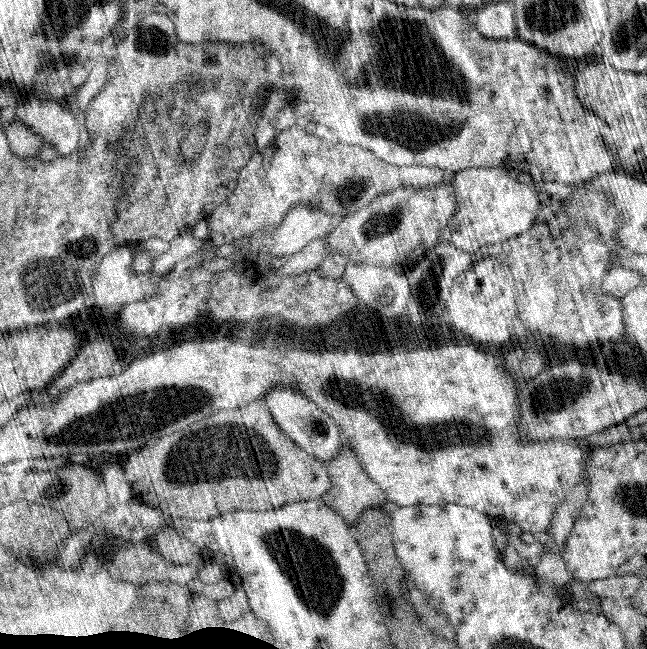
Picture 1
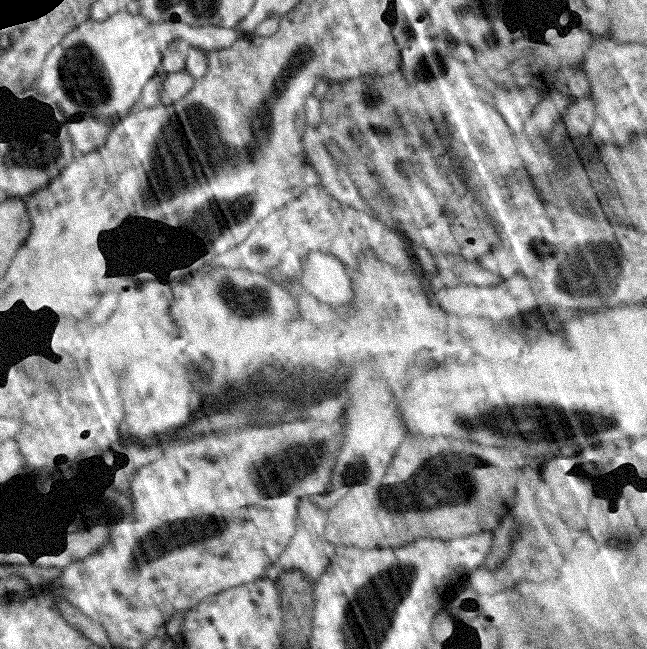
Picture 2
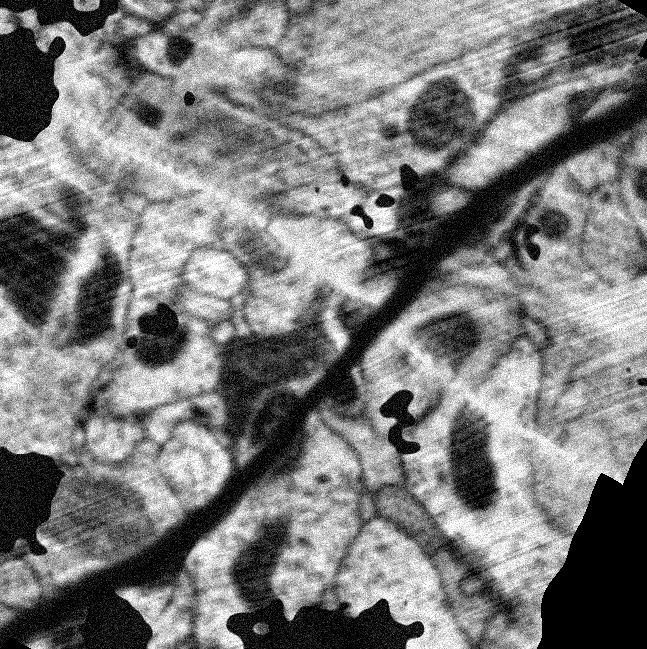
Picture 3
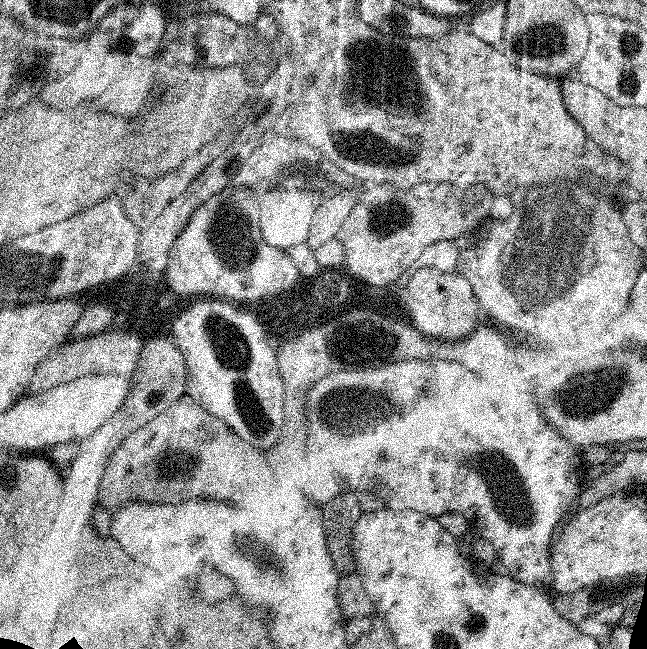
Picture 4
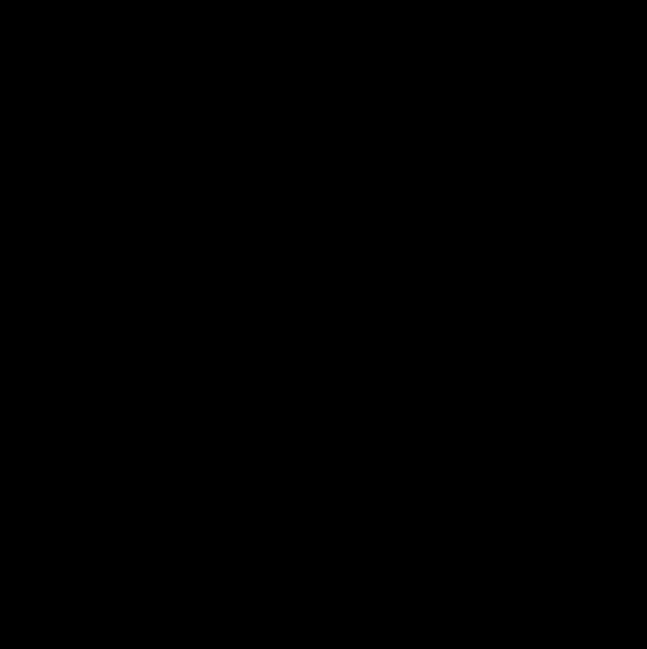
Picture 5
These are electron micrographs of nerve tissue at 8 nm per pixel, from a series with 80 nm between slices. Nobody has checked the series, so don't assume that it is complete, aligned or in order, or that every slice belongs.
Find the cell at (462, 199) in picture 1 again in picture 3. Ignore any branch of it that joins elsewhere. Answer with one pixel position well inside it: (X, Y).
(109, 439)

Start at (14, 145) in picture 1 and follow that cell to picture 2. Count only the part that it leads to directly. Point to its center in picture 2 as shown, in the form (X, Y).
(579, 116)

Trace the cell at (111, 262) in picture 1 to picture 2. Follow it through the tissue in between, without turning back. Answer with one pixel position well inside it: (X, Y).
(516, 296)

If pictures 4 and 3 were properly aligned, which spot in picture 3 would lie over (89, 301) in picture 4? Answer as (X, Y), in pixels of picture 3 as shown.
(424, 188)

